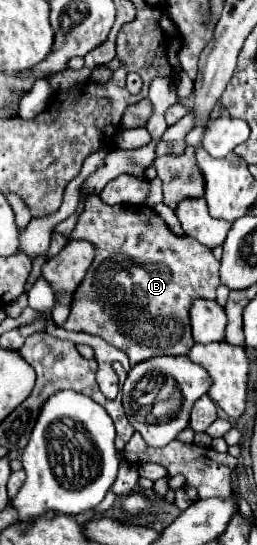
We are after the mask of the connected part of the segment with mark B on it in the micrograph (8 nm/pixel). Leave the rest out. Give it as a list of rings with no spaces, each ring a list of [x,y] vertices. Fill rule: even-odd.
[[[89,195],[85,205],[87,207],[79,215],[71,239],[91,241],[97,247],[97,255],[73,295],[71,313],[63,327],[67,331],[83,331],[105,339],[109,345],[127,353],[131,367],[159,355],[187,355],[195,343],[191,337],[189,307],[197,297],[215,299],[215,291],[219,287],[219,261],[213,257],[211,249],[203,247],[197,239],[175,235],[159,213],[147,205],[107,205],[99,195]]]

